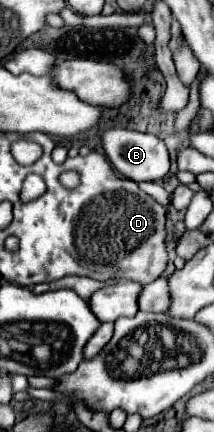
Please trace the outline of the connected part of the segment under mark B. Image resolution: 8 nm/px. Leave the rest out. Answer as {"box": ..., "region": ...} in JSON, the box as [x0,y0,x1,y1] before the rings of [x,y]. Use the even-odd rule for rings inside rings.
{"box":[102,128,170,182],"region":[[[112,128],[106,130],[102,134],[102,146],[104,146],[104,154],[106,158],[112,162],[112,166],[126,178],[134,180],[134,182],[142,182],[142,180],[162,180],[168,170],[170,170],[170,156],[168,156],[168,148],[166,144],[152,136],[152,134],[142,134],[142,132],[134,132],[134,130],[122,130],[122,128]]]}

